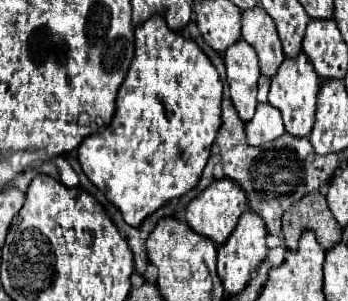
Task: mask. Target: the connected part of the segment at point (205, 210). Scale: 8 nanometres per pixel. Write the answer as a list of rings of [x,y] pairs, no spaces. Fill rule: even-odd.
[[[223,177],[223,179],[213,179],[211,185],[187,205],[185,221],[195,233],[199,233],[203,237],[209,237],[217,245],[221,245],[221,243],[225,243],[227,235],[235,229],[235,223],[237,223],[237,219],[241,217],[241,213],[245,209],[247,209],[245,191],[241,191],[239,183],[233,183],[233,179]]]

